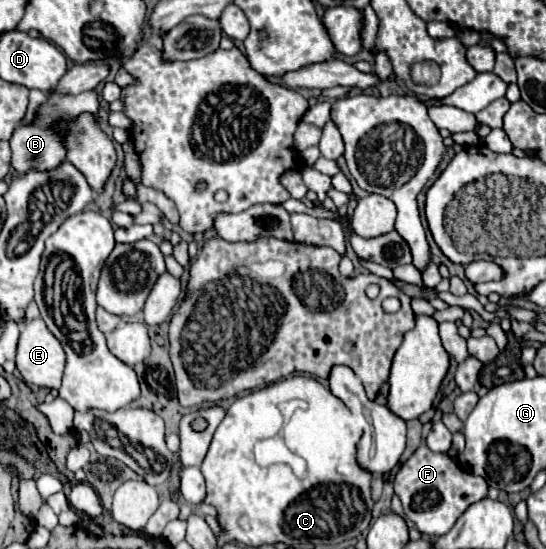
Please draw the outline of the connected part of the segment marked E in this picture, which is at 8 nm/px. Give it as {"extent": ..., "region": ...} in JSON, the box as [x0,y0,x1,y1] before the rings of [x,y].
{"extent":[16,318,64,390],"region":[[[42,318],[30,320],[22,326],[16,348],[16,368],[26,384],[58,390],[64,362],[64,350]]]}

